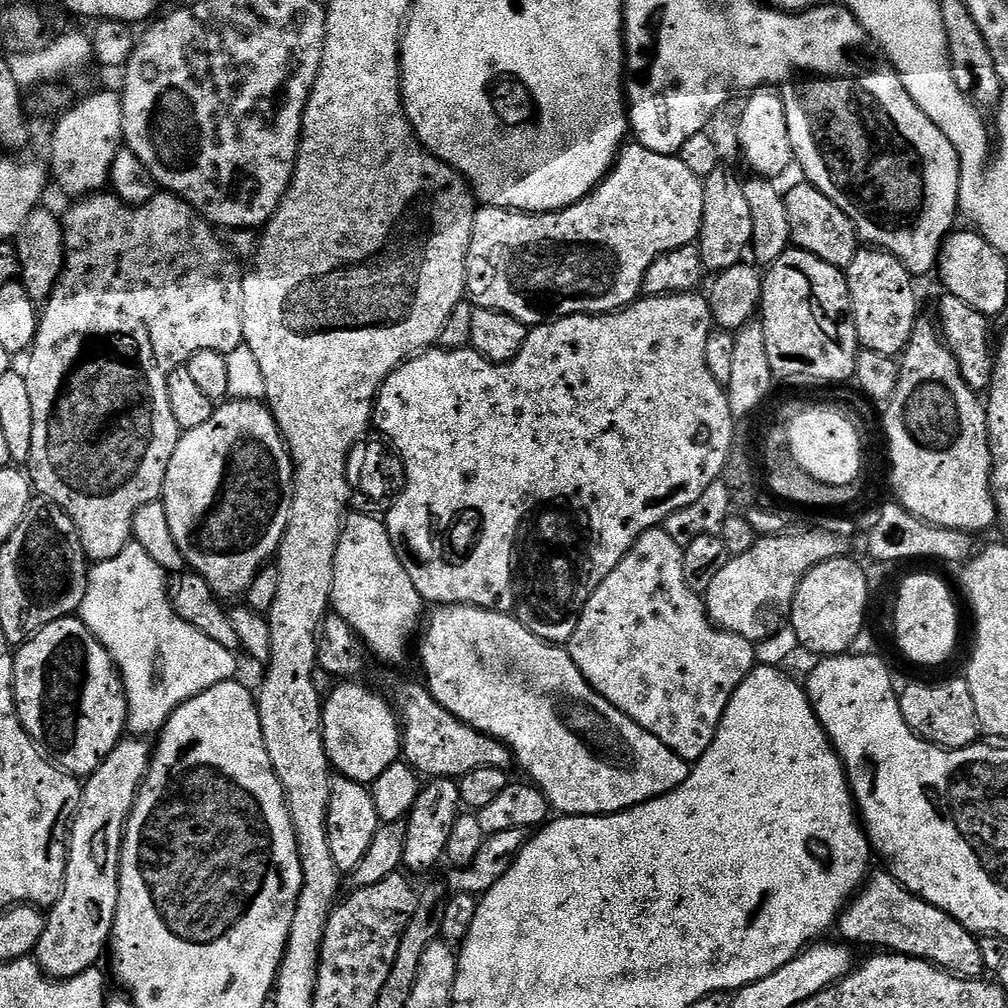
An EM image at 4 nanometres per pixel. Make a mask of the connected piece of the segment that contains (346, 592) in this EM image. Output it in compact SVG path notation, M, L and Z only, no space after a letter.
M349 515L340 531L338 550L334 554L334 586L332 587L331 607L335 615L346 618L364 642L365 649L388 664L396 664L408 652L408 643L417 635L425 615L426 601L420 597L410 574L406 574L406 565L400 561L394 542L388 533L387 523L383 519L375 520L372 516Z

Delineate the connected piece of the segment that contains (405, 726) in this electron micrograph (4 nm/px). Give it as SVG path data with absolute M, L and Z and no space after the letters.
M423 683L400 684L390 695L402 729L402 756L417 774L433 780L456 780L482 766L511 769L514 757L508 745L463 724L429 693Z

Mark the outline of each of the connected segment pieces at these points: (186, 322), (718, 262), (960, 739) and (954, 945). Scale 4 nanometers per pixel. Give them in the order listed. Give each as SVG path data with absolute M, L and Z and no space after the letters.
M93 194L75 201L68 213L63 213L64 269L58 282L52 287L47 304L43 305L36 326L36 342L27 357L28 368L24 372L26 386L30 390L30 403L34 409L34 446L30 446L30 458L26 465L33 489L40 492L45 501L57 504L72 519L82 542L82 550L89 561L113 560L122 554L127 544L133 543L134 516L142 506L155 504L163 497L166 470L174 450L178 446L182 429L170 410L170 386L168 376L174 370L185 367L198 350L212 348L225 354L238 350L244 344L242 326L242 290L245 269L240 269L236 256L216 237L217 229L209 224L196 209L190 207L181 196L157 194L150 202L135 206L125 204L115 194Z
M721 166L714 170L714 174L703 177L703 181L704 201L698 247L705 273L719 274L730 270L730 266L745 263L754 234L754 221L750 214L750 202L746 198L744 180L734 169Z
M967 679L944 680L941 684L908 684L899 689L902 718L916 736L939 748L968 748L981 739L982 729L974 710L974 694L970 694Z
M873 871L867 883L840 913L838 929L845 936L841 937L848 942L857 940L860 944L873 944L876 950L925 960L957 976L983 977L986 969L979 939L962 927L949 912L927 904L919 894L908 891L895 876L884 872Z

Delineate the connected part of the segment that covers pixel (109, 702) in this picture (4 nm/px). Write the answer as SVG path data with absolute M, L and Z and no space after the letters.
M75 615L50 622L38 634L34 634L14 652L14 678L12 688L16 692L16 712L22 726L41 749L50 753L51 759L65 772L77 778L91 776L125 739L128 726L128 699L120 671L110 654L94 638L94 634Z

